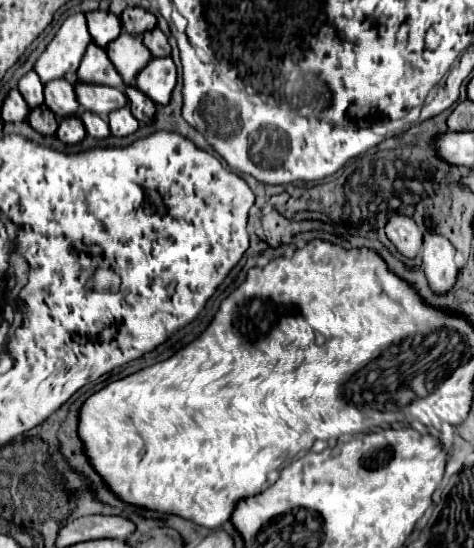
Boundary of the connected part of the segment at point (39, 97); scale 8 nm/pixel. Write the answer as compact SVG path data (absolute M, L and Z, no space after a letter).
M30 71L28 75L24 75L20 79L18 91L22 93L22 97L26 99L30 109L34 109L34 107L44 103L44 85L42 85L42 81L38 79L38 75L34 71Z

